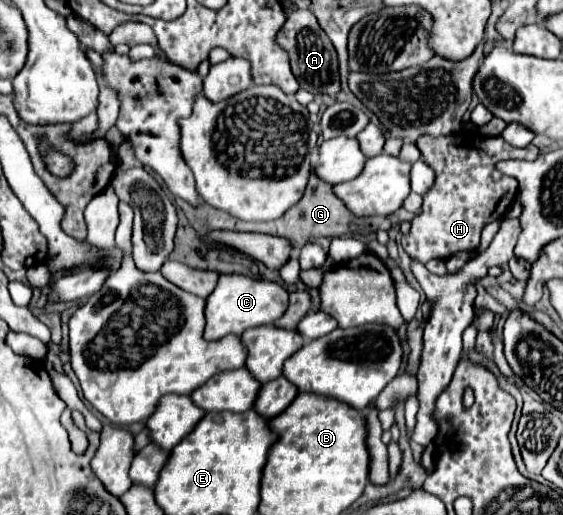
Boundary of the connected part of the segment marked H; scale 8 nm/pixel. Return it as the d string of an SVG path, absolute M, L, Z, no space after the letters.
M472 130L438 138L422 136L416 144L422 152L422 160L434 168L436 182L434 190L426 194L420 214L414 216L410 234L402 236L402 248L410 258L422 264L434 258L448 260L460 250L474 250L480 244L482 228L492 222L496 214L506 214L502 206L510 207L518 189L518 181L500 174L494 164L500 158L534 160L538 156L538 148L534 144L526 148L514 148L500 136L488 138Z

